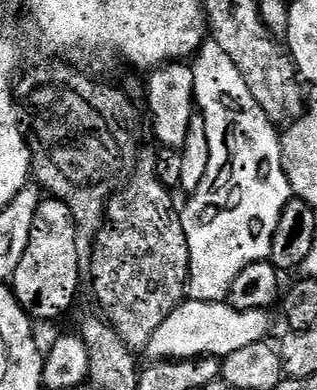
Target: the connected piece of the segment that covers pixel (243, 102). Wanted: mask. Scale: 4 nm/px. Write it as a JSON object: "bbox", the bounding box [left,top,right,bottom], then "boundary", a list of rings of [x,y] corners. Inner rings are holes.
{"bbox":[181,41,292,303],"boundary":[[[213,41],[203,42],[192,59],[194,69],[194,102],[204,117],[208,133],[208,173],[181,208],[184,237],[188,237],[190,254],[189,298],[221,303],[232,289],[232,281],[240,277],[248,265],[269,260],[276,225],[284,205],[292,197],[288,177],[282,168],[282,140],[276,124],[256,105],[252,89],[244,85],[240,69],[232,65],[232,57]]]}

